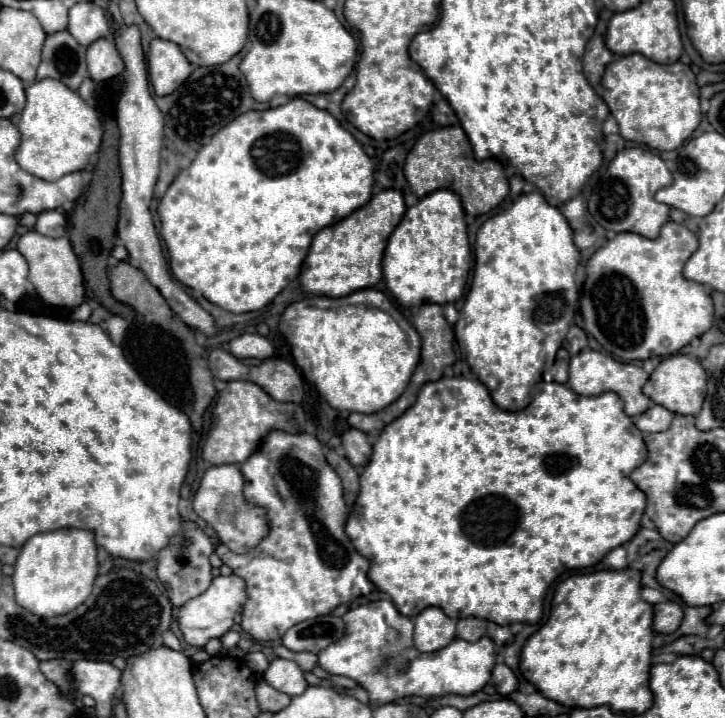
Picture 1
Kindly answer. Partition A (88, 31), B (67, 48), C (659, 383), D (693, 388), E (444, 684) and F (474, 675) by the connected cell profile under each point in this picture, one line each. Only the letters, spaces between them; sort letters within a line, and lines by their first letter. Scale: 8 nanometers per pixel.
A
B
C D
E F

